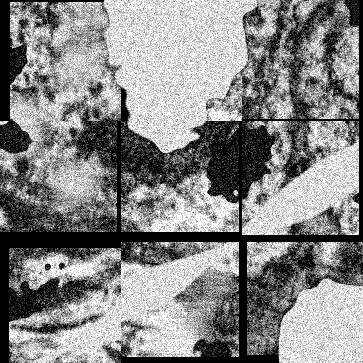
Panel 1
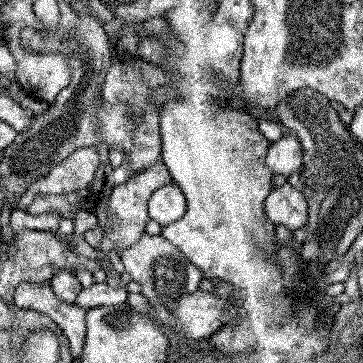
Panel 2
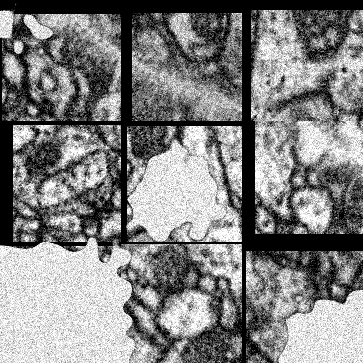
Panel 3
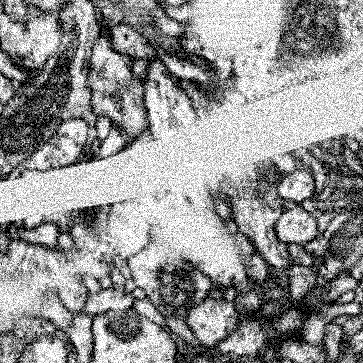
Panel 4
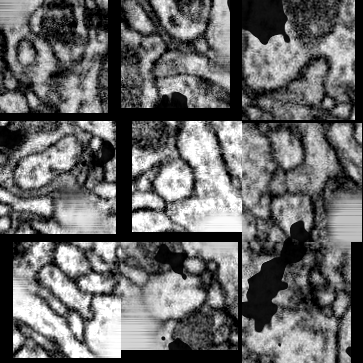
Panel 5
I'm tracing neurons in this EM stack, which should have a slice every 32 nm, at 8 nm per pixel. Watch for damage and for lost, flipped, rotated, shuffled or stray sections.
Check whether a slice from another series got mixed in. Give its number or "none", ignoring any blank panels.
1

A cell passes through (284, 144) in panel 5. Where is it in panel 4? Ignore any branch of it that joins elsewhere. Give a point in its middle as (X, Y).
(298, 186)

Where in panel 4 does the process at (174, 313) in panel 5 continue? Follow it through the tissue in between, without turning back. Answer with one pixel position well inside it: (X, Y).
(212, 321)

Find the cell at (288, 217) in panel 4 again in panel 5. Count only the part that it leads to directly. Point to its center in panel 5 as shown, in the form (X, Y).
(296, 214)

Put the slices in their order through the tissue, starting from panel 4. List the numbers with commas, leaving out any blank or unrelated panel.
4, 2, 3, 5

